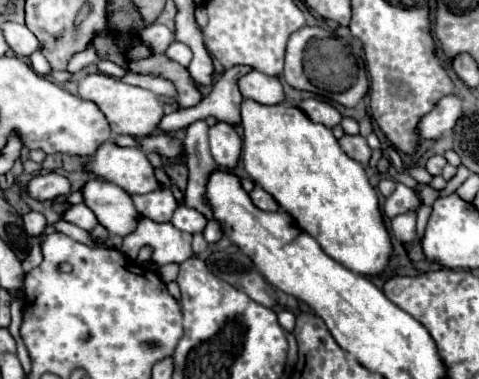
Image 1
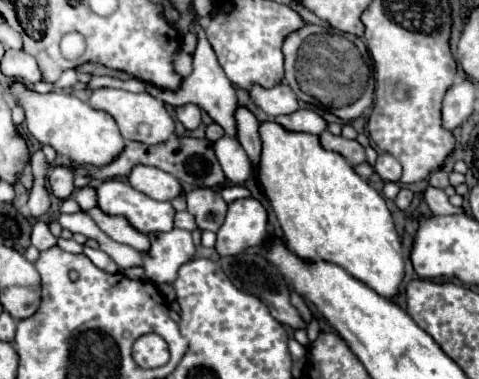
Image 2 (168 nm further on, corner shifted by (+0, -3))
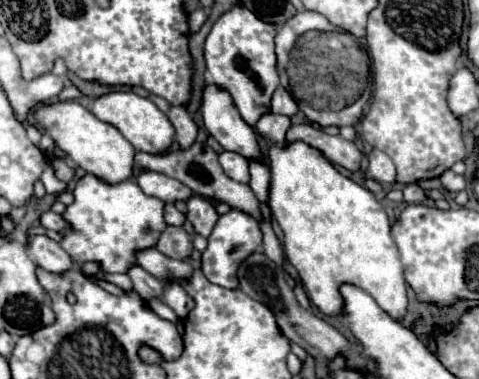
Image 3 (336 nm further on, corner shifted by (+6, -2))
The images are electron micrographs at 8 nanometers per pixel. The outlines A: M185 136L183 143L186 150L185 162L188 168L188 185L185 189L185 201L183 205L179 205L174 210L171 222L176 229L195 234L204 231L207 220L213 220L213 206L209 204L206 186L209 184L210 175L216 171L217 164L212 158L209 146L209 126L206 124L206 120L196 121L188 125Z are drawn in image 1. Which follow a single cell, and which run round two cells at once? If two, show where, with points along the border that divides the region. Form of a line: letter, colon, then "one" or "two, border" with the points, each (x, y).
A: two, border (183, 204), (194, 208), (206, 220)

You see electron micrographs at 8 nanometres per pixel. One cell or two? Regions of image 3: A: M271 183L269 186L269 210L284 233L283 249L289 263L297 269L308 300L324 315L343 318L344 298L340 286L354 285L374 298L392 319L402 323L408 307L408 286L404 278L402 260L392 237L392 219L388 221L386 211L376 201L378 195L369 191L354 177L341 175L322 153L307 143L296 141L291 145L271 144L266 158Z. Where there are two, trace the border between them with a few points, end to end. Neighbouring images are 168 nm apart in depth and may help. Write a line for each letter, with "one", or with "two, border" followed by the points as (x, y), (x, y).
A: one

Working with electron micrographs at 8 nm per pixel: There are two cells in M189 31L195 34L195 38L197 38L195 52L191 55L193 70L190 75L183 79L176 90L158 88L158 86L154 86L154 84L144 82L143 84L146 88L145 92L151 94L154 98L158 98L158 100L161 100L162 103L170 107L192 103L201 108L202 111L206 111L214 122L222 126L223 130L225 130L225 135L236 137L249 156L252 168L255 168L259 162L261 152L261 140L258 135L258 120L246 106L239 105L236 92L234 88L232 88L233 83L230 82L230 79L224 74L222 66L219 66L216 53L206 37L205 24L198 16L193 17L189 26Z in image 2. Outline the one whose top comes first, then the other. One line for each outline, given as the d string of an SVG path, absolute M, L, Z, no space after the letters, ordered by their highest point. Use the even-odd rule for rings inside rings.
M198 16L193 17L189 26L189 31L195 34L195 38L197 38L195 52L191 55L193 70L190 75L183 79L176 90L158 88L158 86L154 86L154 84L144 82L143 84L146 88L145 92L151 94L154 98L158 98L158 100L161 100L162 103L170 107L192 103L201 108L202 111L206 111L214 122L222 126L223 130L225 130L225 135L236 137L234 112L236 111L236 107L239 106L239 102L236 92L234 88L232 88L233 83L230 82L230 79L224 74L222 66L219 66L216 53L206 37L205 24Z
M242 105L236 107L234 119L236 122L236 139L249 156L252 168L255 168L259 162L261 152L258 120L246 106Z

